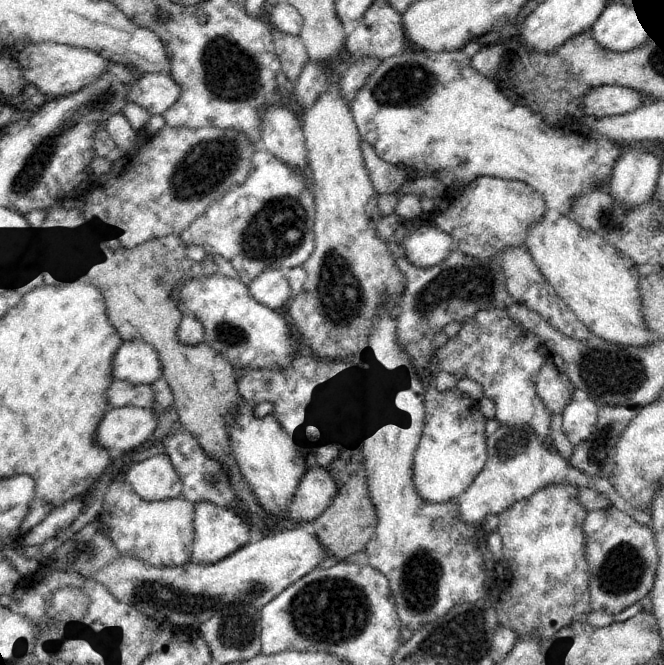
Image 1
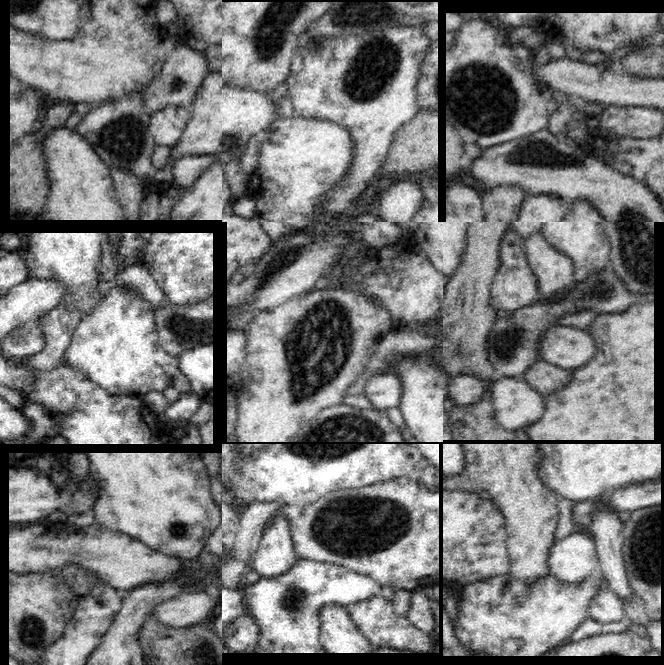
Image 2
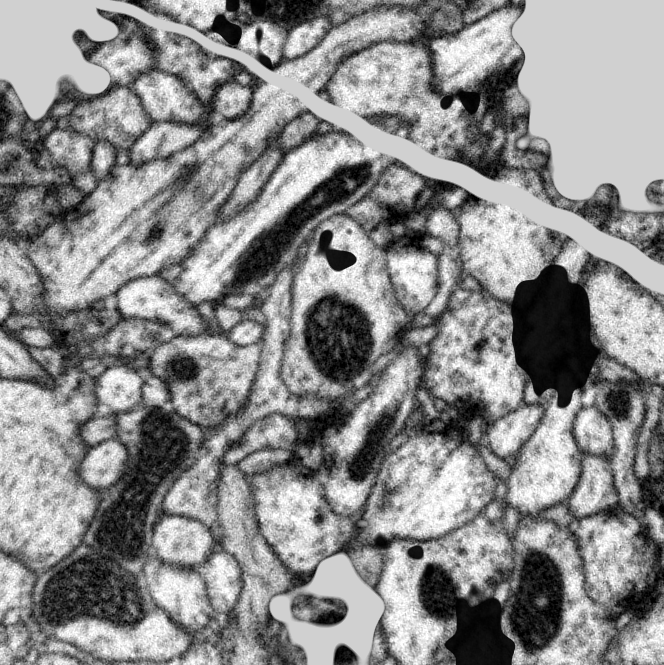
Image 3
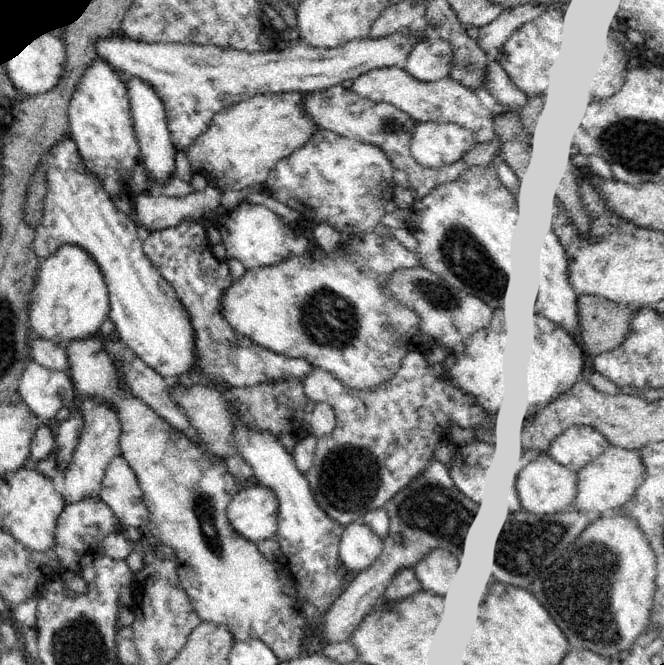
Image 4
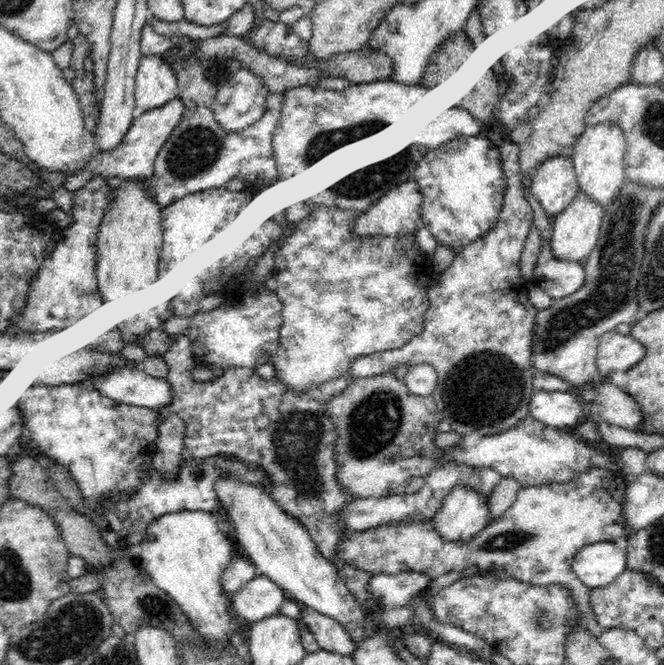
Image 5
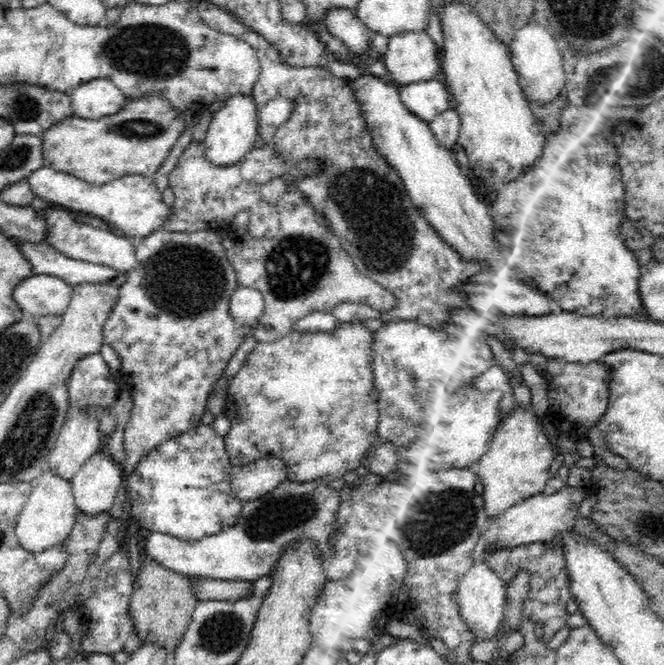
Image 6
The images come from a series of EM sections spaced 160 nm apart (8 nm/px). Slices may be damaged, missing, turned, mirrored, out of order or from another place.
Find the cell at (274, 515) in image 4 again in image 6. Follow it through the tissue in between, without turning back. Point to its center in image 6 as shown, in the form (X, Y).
(231, 135)

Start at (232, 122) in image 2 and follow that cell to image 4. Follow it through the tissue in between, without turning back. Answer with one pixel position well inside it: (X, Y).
(440, 101)

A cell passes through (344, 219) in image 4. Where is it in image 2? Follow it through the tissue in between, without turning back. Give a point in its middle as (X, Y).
(194, 249)

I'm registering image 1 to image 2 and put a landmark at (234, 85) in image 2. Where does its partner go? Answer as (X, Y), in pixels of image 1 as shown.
(535, 505)

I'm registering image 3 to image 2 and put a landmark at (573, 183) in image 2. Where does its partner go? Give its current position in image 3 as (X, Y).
(214, 618)

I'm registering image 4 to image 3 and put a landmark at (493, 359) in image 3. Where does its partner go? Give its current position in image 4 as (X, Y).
(339, 162)

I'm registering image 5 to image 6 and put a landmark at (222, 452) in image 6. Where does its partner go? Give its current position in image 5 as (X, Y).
(436, 220)

